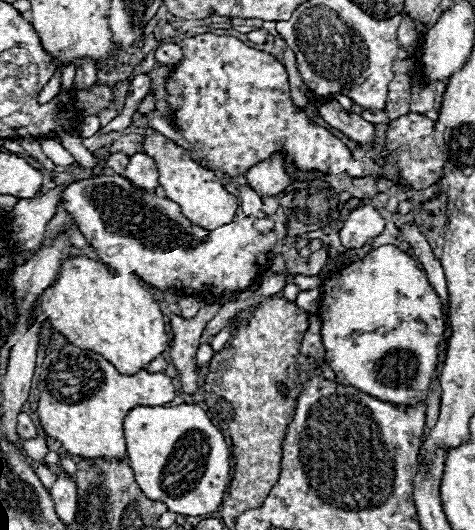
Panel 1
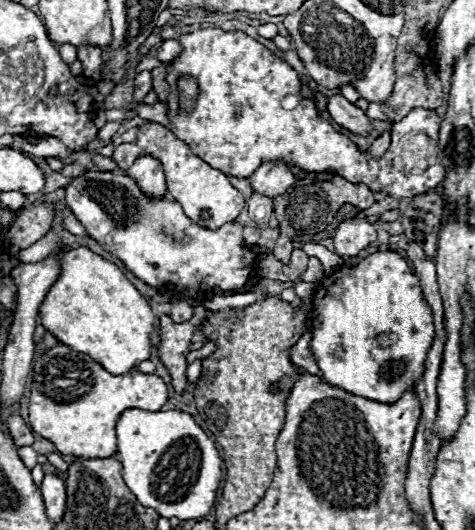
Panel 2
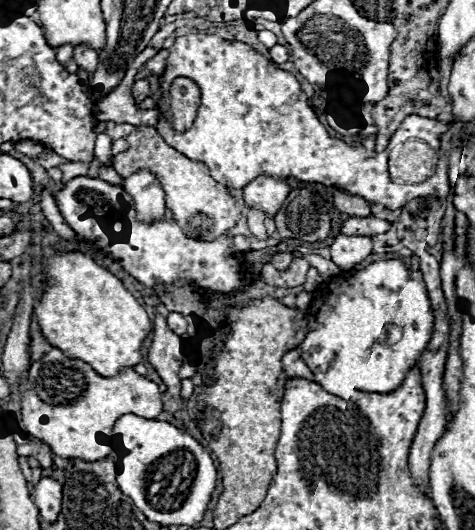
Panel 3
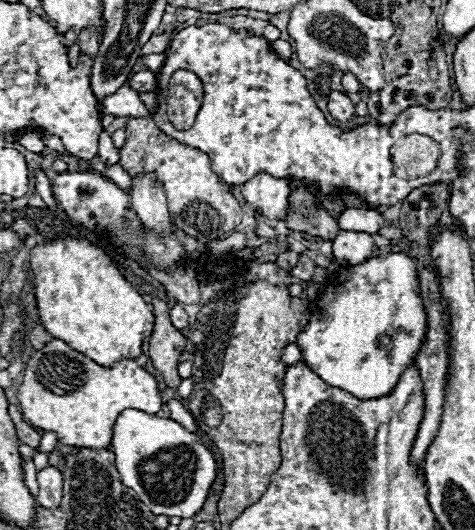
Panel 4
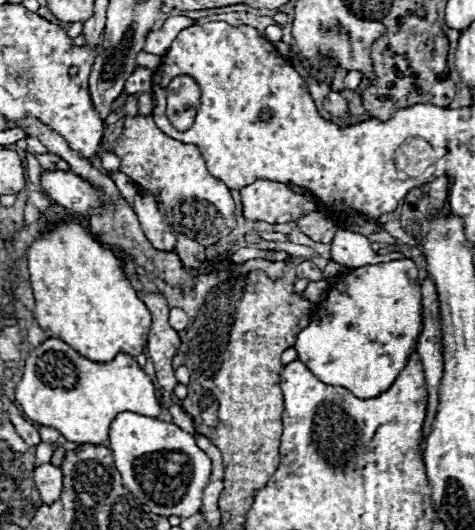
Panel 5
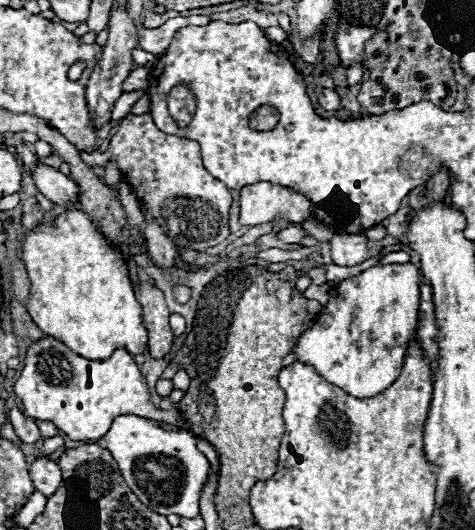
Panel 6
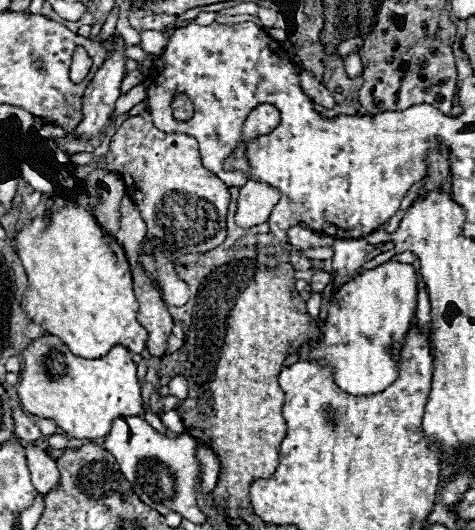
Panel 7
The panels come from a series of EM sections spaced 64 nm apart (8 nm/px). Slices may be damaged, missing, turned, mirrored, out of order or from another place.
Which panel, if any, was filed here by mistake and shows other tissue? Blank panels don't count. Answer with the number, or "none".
none

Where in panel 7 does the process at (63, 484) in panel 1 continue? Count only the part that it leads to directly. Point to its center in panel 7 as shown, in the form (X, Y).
(44, 469)

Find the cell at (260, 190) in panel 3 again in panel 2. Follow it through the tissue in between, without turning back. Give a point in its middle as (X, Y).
(274, 179)

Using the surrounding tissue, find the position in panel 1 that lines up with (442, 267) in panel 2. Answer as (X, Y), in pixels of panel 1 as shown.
(448, 263)

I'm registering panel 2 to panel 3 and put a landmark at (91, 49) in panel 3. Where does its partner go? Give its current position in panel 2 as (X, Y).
(94, 42)

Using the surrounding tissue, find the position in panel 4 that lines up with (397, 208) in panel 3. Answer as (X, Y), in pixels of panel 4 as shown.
(400, 201)

